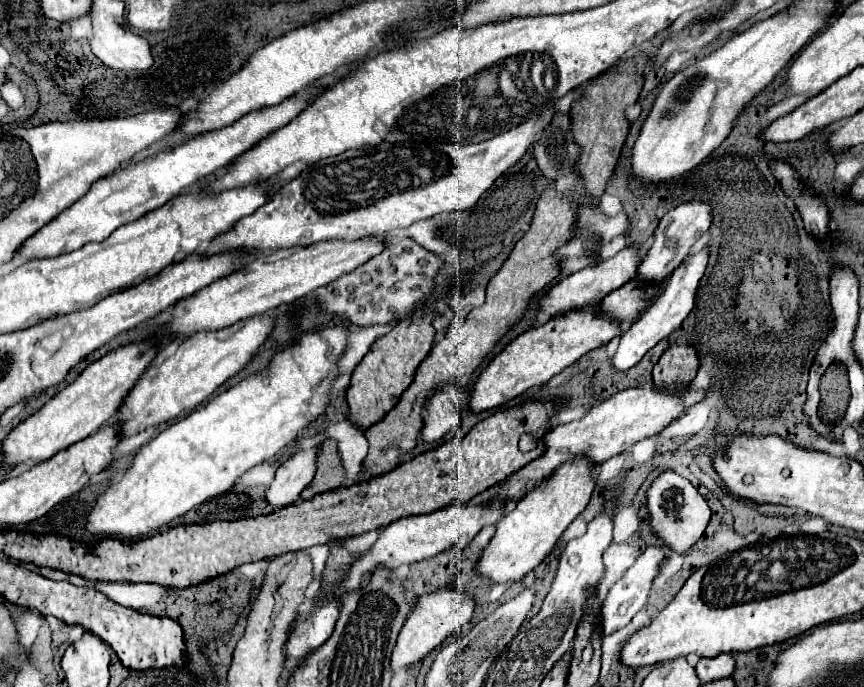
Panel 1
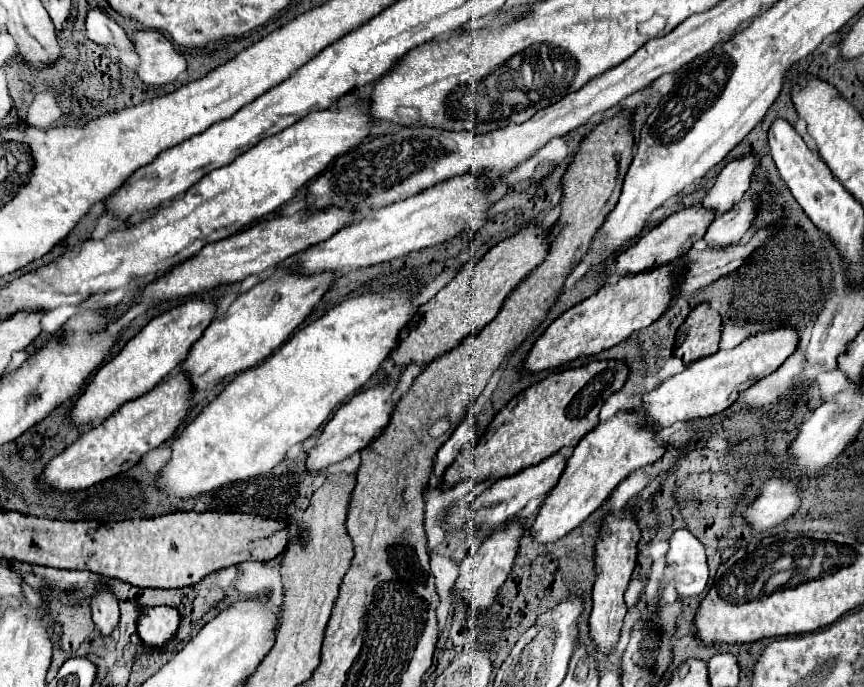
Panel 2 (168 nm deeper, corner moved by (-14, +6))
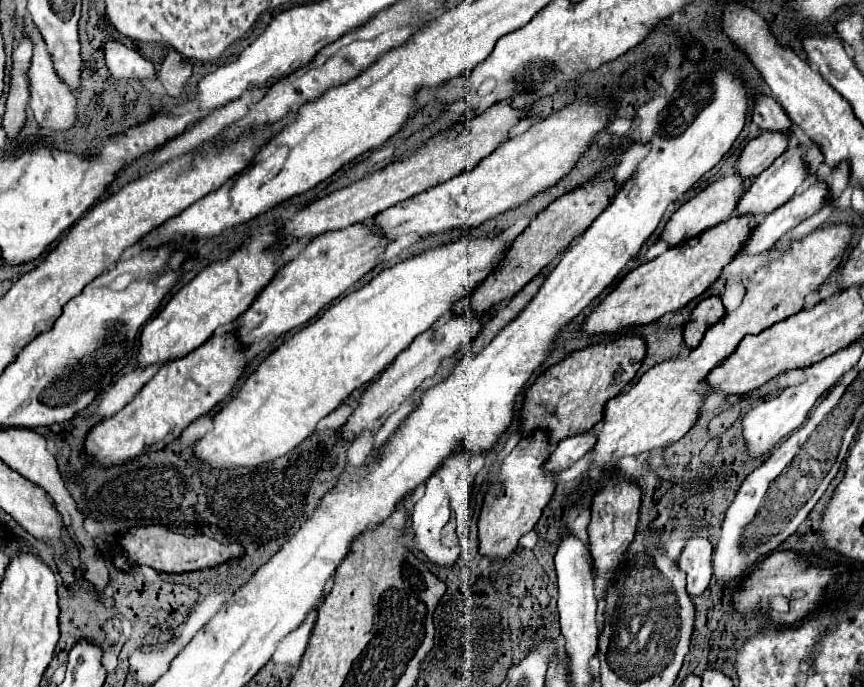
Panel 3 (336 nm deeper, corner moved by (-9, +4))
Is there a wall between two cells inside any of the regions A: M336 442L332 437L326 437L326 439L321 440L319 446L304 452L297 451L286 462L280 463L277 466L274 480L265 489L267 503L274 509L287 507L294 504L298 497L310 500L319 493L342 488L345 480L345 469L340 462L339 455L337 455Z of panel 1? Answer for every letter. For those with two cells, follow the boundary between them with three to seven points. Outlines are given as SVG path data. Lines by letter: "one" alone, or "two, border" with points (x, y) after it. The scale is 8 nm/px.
A: two, border (319, 446), (313, 476), (311, 481), (299, 493), (300, 496)

